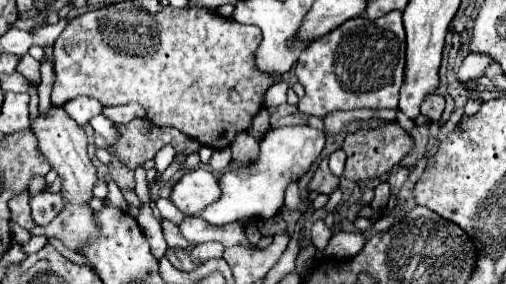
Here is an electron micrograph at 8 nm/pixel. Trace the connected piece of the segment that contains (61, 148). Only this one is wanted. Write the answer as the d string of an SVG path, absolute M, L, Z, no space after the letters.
M50 107L46 115L38 113L30 121L30 129L38 139L38 149L48 159L52 169L58 173L62 181L62 197L66 197L66 205L62 213L46 227L34 227L32 235L46 235L46 239L58 239L70 253L82 253L82 245L90 241L90 237L98 235L98 223L94 221L94 211L90 201L94 199L92 189L98 183L98 171L88 157L88 141L84 129L64 111L64 107Z

